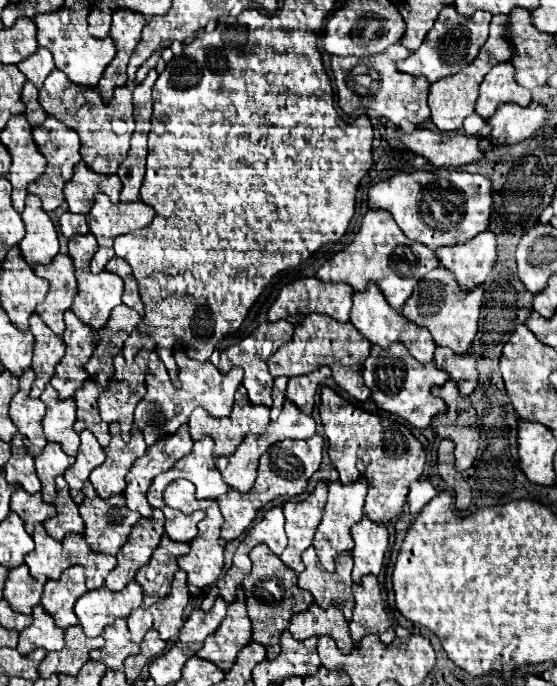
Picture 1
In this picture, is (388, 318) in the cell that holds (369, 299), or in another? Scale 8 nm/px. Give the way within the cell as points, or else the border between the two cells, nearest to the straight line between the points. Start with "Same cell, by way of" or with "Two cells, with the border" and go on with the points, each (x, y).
Same cell, by way of (382, 311)

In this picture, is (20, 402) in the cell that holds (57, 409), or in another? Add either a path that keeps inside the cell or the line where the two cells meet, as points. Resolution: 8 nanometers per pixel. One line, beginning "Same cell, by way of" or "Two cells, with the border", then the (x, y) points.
Two cells, with the border (39, 398), (46, 405), (45, 416), (41, 421), (41, 425), (43, 426), (44, 436), (47, 438), (48, 441)

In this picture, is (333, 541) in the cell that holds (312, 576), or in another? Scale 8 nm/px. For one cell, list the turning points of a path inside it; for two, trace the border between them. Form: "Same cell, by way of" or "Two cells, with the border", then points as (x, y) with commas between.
Two cells, with the border (312, 545), (316, 549), (321, 567), (324, 567), (325, 571), (328, 572), (335, 570), (336, 557), (339, 553), (350, 553)

